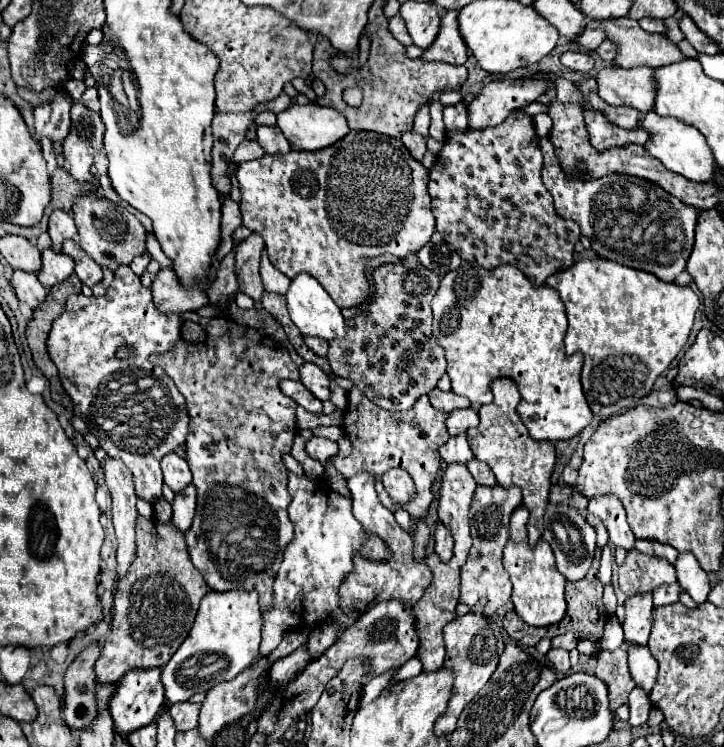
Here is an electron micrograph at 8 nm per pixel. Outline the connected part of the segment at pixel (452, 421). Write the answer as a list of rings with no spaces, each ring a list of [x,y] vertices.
[[[462,408],[462,410],[452,410],[446,416],[446,428],[450,432],[450,436],[462,434],[468,428],[478,426],[478,412],[474,408]]]

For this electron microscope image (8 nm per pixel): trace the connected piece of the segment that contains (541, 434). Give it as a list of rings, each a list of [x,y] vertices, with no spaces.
[[[462,262],[460,268],[448,272],[442,282],[440,282],[440,288],[432,300],[432,312],[434,312],[434,326],[432,326],[432,332],[434,332],[434,338],[438,340],[438,344],[444,348],[446,352],[446,360],[448,360],[448,376],[450,376],[450,382],[452,382],[452,392],[456,394],[462,394],[466,396],[470,402],[472,402],[472,374],[498,374],[498,376],[510,376],[516,384],[518,384],[518,390],[520,390],[520,404],[518,404],[518,414],[522,418],[522,422],[526,424],[530,436],[534,440],[550,440],[550,442],[556,442],[556,440],[568,440],[568,438],[574,438],[576,434],[580,434],[590,422],[592,422],[592,410],[584,398],[584,392],[582,392],[582,384],[580,384],[580,370],[582,370],[582,354],[576,352],[572,356],[566,356],[564,352],[564,334],[566,334],[566,310],[564,310],[564,304],[560,302],[558,294],[550,288],[550,286],[534,286],[516,266],[510,266],[510,264],[504,264],[504,266],[496,266],[492,270],[484,270],[482,266],[478,264],[470,264],[470,262]]]

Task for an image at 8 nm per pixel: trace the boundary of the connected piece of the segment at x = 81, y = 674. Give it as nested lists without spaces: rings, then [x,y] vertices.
[[[98,644],[92,650],[84,650],[80,658],[76,658],[64,676],[66,700],[64,700],[64,720],[72,730],[82,730],[90,726],[96,716],[96,700],[94,700],[94,662],[100,656]]]

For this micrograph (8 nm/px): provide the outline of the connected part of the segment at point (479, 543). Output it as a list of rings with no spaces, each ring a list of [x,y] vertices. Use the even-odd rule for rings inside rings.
[[[478,486],[472,506],[470,506],[470,534],[472,534],[472,548],[468,554],[468,560],[464,562],[464,566],[460,568],[460,602],[468,604],[468,606],[476,606],[482,598],[486,600],[484,604],[484,616],[490,618],[498,608],[502,608],[512,594],[512,584],[508,578],[508,572],[502,566],[502,548],[504,542],[508,540],[508,520],[510,514],[514,512],[514,508],[518,508],[522,504],[522,490],[518,486]]]

